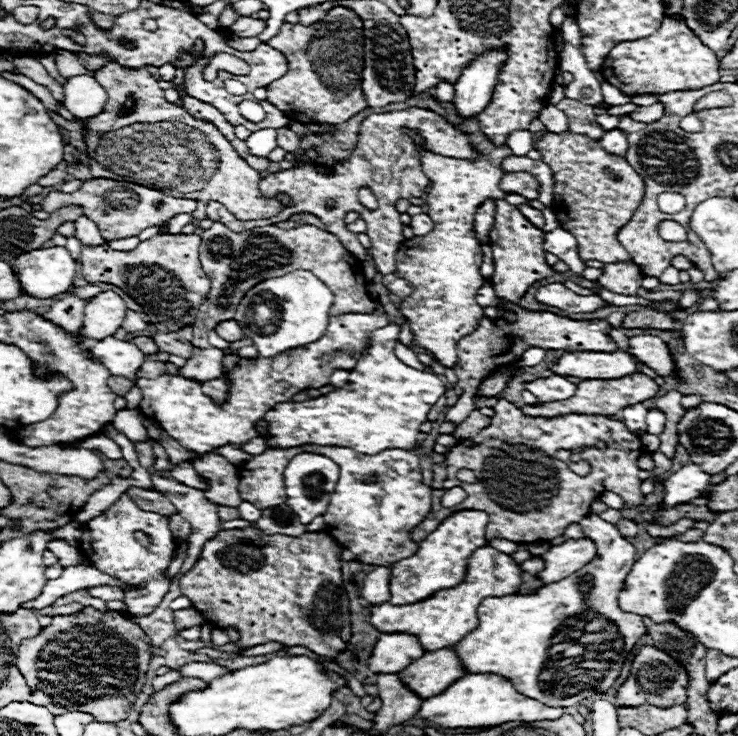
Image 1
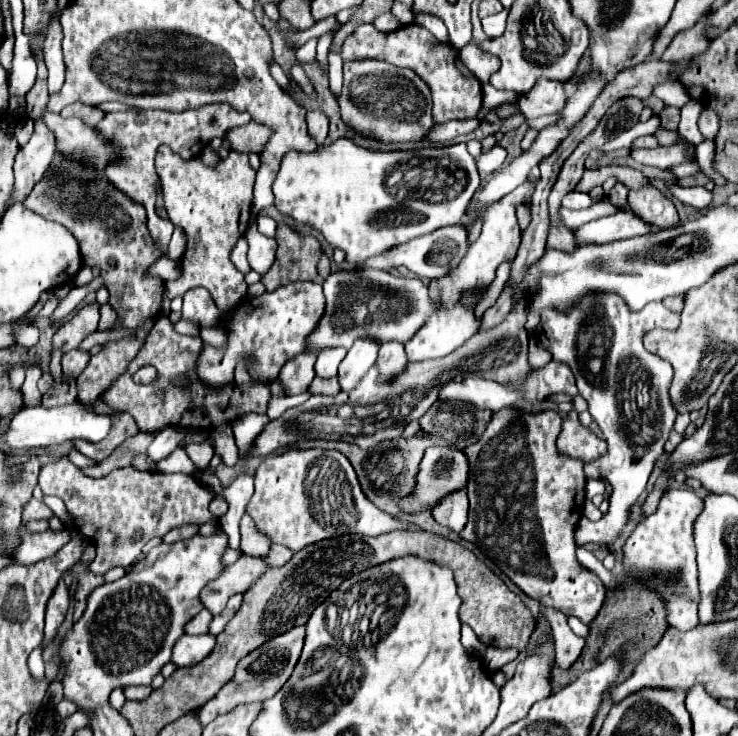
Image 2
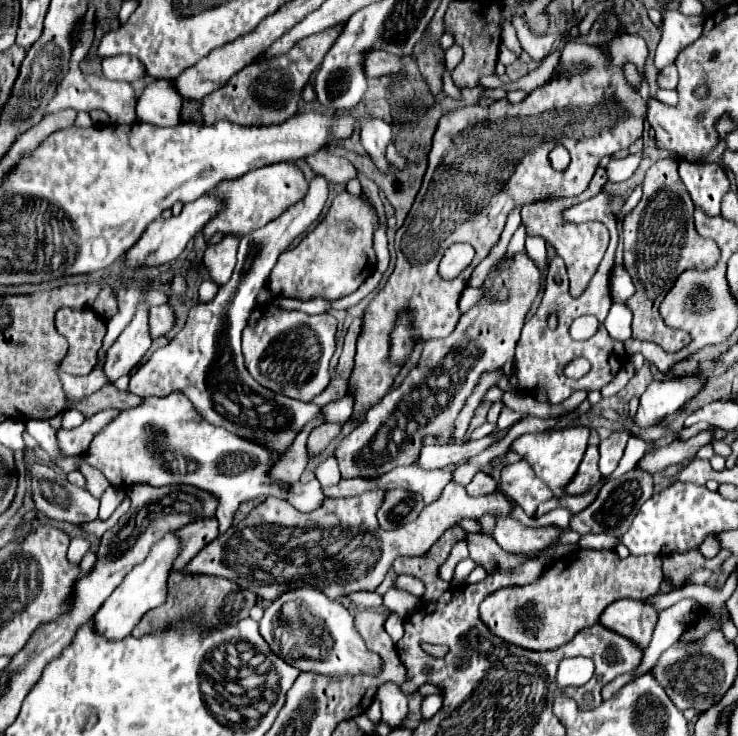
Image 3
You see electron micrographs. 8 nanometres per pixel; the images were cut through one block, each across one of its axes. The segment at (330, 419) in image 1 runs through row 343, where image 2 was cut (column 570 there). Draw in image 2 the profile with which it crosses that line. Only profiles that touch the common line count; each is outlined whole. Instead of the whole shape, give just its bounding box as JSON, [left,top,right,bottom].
[522,362,578,400]

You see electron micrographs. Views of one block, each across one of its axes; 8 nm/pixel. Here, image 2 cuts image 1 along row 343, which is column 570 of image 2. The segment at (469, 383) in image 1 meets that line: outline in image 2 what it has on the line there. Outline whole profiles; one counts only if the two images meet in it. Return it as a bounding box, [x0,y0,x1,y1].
[460,408,606,624]

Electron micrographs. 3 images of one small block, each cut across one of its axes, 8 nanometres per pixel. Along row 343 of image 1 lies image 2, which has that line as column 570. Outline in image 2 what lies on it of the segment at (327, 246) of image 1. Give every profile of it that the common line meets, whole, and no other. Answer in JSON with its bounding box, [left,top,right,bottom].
[562,190,596,208]

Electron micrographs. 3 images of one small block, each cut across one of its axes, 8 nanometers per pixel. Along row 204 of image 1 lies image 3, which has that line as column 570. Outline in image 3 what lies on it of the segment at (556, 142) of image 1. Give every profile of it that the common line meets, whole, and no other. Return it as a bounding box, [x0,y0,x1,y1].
[480,548,662,650]

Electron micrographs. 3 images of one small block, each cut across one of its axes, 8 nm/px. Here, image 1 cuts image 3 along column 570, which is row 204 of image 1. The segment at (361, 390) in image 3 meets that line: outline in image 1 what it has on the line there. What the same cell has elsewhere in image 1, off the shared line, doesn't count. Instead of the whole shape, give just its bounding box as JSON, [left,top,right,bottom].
[42,178,196,242]

